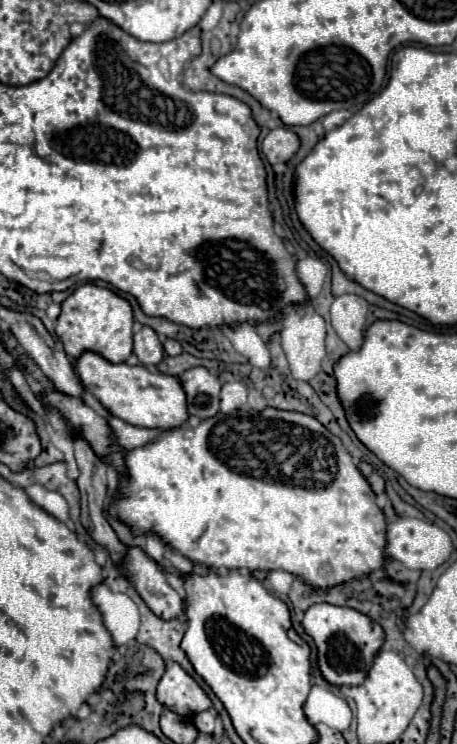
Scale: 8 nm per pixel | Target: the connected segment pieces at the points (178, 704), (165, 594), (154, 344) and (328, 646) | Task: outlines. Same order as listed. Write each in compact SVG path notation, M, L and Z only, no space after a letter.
M174 661L166 665L156 697L164 707L176 709L176 713L184 717L194 717L212 705L202 687Z
M136 547L128 549L124 567L134 589L160 619L172 621L184 615L184 599L178 595L176 589L170 587L166 575L144 551Z
M142 327L134 335L134 355L142 365L158 365L164 357L162 343L158 341L158 335L150 327Z
M330 603L312 605L302 619L306 633L314 639L318 647L318 665L326 681L334 685L360 685L368 675L368 665L376 657L378 649L384 643L384 631L370 617L364 617L360 611L350 607L336 607Z

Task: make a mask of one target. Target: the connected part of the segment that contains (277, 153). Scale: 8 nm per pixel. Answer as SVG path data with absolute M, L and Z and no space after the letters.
M272 129L264 141L262 141L262 151L266 155L268 161L274 163L282 163L288 161L300 147L300 139L296 133L288 131L288 129Z

